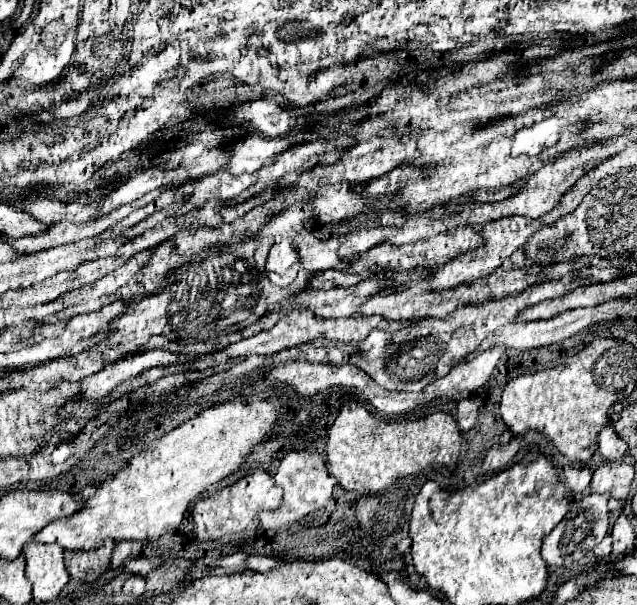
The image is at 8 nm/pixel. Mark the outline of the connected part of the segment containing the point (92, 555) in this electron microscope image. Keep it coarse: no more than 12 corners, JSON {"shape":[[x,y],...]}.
{"shape":[[114,542],[90,552],[64,552],[72,578],[96,582],[112,560]]}

